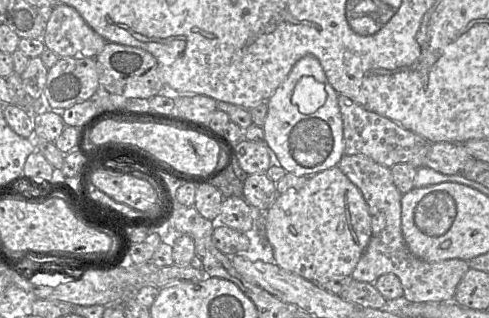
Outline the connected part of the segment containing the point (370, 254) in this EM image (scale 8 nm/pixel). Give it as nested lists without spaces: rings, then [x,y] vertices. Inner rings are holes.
[[[344,154],[337,165],[345,176],[361,191],[371,218],[370,241],[351,277],[374,283],[383,274],[395,274],[403,287],[405,302],[440,302],[454,299],[456,287],[470,269],[468,261],[448,259],[428,262],[415,256],[408,248],[401,229],[402,195],[393,182],[390,168],[364,155]]]

